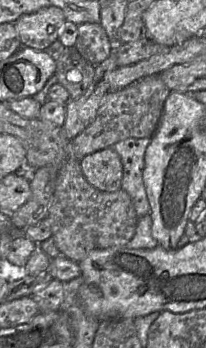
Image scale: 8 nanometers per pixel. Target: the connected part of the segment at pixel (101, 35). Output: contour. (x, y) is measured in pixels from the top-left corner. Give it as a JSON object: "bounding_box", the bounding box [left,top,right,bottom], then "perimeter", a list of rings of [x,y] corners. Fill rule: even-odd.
{"bounding_box":[75,23,115,66],"perimeter":[[[100,23],[78,25],[75,47],[82,57],[96,66],[106,60],[115,43],[110,39]]]}

